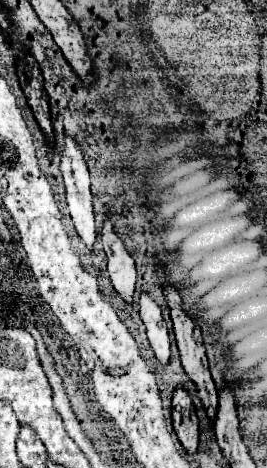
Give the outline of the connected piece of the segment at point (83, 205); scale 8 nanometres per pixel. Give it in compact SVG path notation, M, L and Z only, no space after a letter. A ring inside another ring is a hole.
M66 138L66 150L60 162L60 170L66 184L66 202L74 228L82 238L82 242L88 248L94 248L96 226L94 226L94 210L90 198L90 174L82 158L82 150L72 138Z

